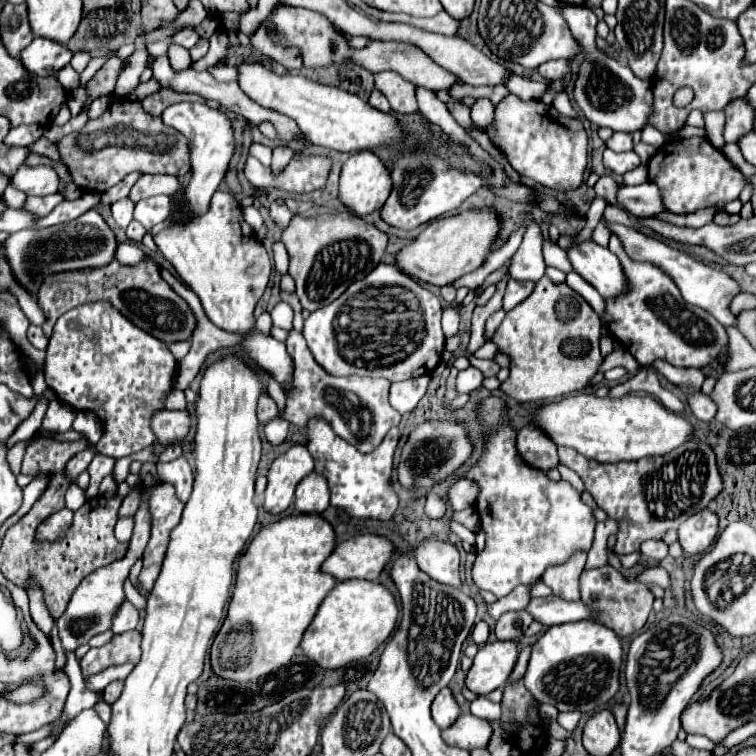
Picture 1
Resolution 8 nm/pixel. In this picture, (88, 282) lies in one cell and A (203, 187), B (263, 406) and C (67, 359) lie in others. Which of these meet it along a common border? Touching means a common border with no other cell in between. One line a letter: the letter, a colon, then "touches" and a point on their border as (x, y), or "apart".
A: apart
B: apart
C: touches (118, 312)

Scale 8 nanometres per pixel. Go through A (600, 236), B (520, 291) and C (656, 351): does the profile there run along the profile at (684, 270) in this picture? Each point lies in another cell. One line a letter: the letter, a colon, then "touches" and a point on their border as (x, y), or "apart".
A: touches (608, 227)
B: apart
C: touches (671, 279)

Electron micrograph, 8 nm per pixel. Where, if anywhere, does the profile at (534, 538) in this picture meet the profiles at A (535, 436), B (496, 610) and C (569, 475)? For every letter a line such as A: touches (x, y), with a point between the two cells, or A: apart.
A: touches (523, 460)
B: touches (514, 588)
C: touches (571, 485)

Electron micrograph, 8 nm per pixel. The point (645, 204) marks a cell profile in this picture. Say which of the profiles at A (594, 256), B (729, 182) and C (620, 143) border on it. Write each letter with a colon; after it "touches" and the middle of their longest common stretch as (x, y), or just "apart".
A: apart
B: touches (660, 193)
C: apart

